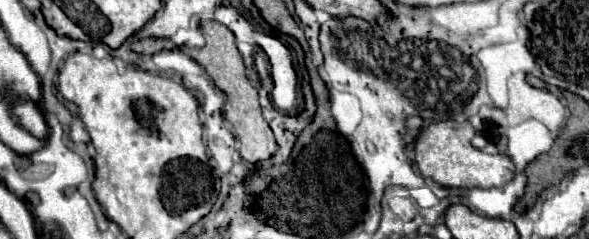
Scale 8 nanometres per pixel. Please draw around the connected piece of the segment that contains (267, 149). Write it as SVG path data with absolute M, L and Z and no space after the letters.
M199 20L199 28L205 36L205 46L191 50L189 56L195 58L205 68L205 72L215 82L215 88L219 88L219 90L223 90L223 94L227 94L227 102L223 106L223 112L225 112L225 118L233 124L241 158L247 162L267 160L277 150L277 144L275 144L271 128L267 126L267 122L261 116L257 88L249 82L249 78L245 74L245 64L243 64L243 58L235 46L231 32L215 20Z

